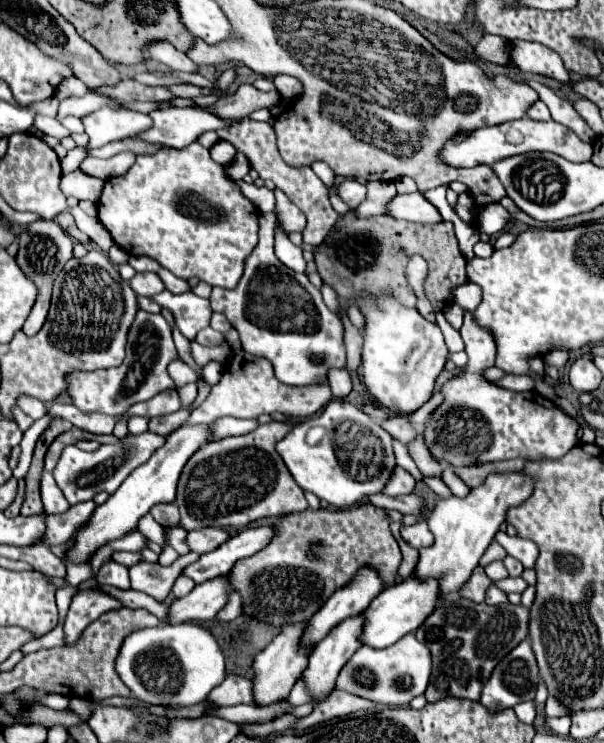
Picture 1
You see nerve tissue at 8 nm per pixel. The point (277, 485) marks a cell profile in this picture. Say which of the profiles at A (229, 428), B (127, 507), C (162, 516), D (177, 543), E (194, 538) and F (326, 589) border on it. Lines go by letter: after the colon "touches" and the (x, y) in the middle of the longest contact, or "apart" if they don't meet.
A: touches (237, 435)
B: touches (191, 456)
C: touches (179, 515)
D: touches (182, 528)
E: touches (209, 526)
F: touches (294, 512)

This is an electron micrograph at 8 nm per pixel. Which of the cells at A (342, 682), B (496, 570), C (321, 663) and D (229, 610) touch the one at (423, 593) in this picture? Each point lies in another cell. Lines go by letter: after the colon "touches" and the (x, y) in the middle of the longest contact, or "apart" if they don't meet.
A: touches (387, 646)
B: apart
C: touches (362, 628)
D: apart

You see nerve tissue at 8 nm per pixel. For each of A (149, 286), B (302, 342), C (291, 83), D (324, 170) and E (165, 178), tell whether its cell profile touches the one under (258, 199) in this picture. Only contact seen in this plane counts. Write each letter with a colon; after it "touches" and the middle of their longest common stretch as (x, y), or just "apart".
A: apart
B: touches (267, 212)
C: apart
D: apart
E: touches (246, 197)

